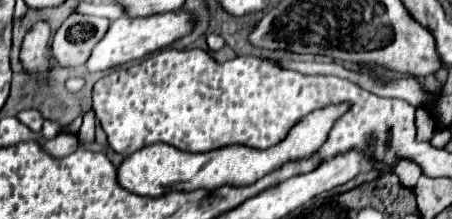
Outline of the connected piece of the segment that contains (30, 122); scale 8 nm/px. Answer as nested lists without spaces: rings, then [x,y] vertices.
[[[23,110],[19,116],[19,122],[23,122],[27,128],[31,128],[33,132],[41,132],[45,118],[37,112],[37,110]]]

